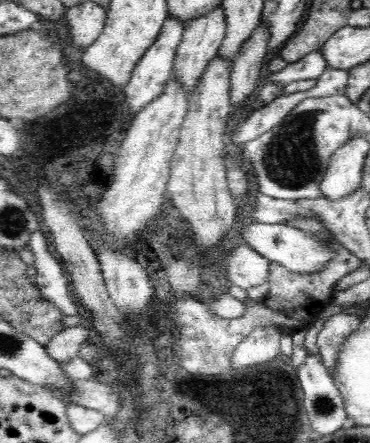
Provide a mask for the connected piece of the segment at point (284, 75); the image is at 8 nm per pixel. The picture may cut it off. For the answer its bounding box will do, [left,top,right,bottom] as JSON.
[263,50,328,84]

